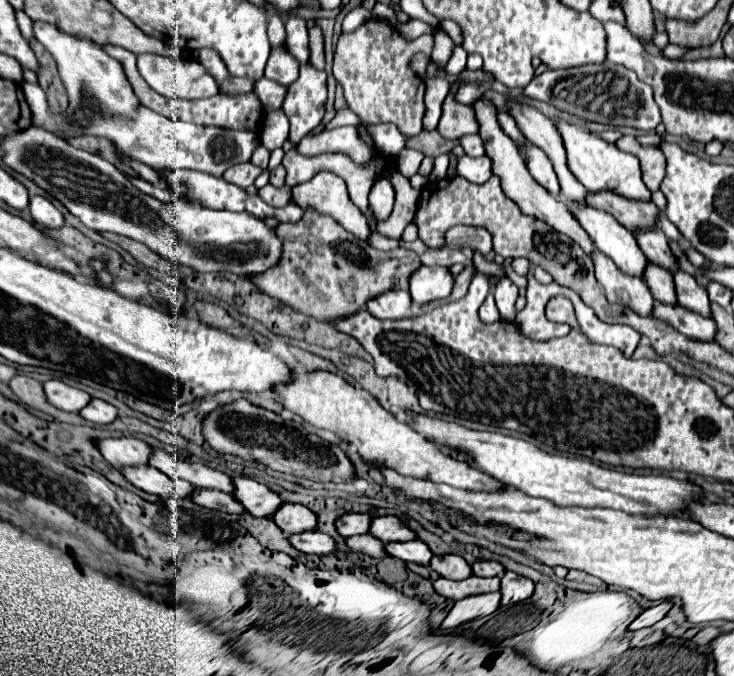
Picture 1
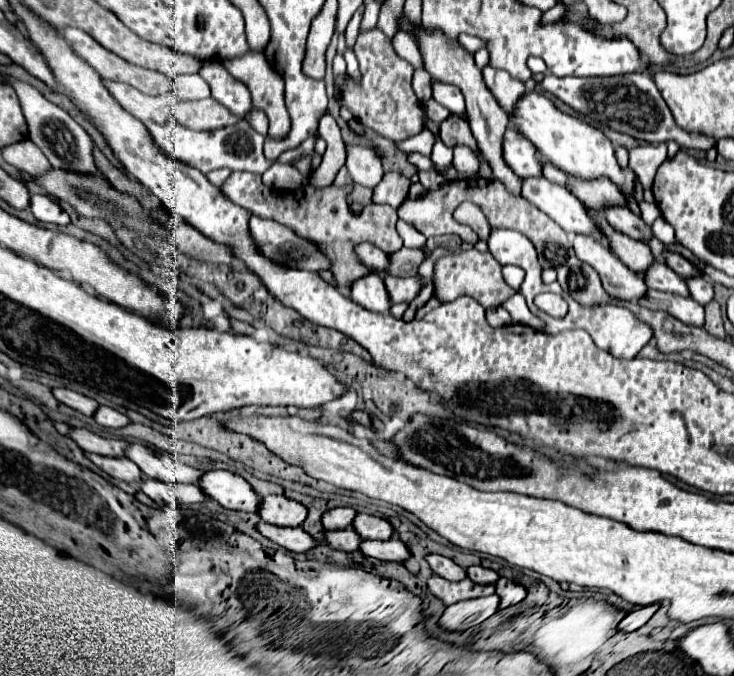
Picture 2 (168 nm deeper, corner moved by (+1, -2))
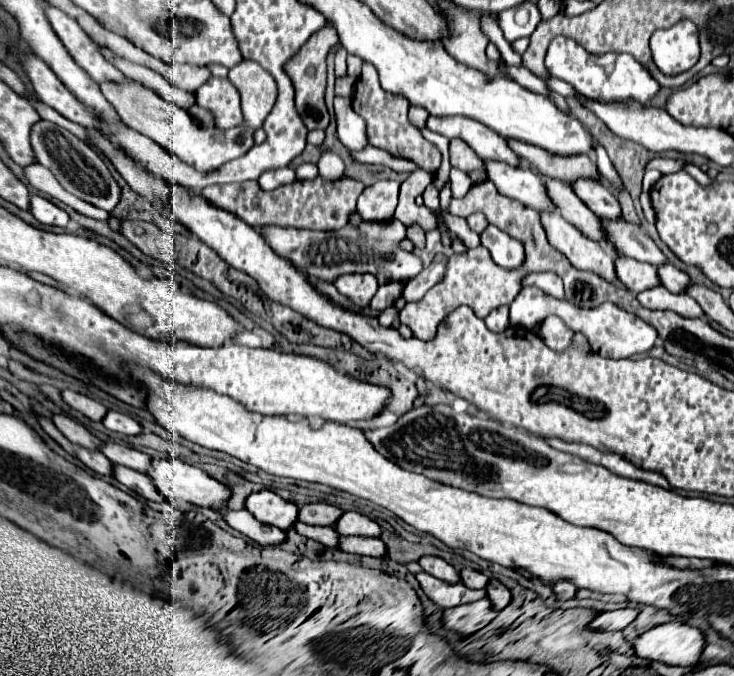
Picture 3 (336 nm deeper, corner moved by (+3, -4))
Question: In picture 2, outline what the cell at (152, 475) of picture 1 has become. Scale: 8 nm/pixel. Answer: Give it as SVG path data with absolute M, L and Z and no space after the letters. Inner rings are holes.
M87 454L87 458L95 466L99 466L103 472L107 472L109 476L123 480L127 484L139 484L139 480L143 480L141 468L127 458L107 458L107 456L99 456L99 454Z

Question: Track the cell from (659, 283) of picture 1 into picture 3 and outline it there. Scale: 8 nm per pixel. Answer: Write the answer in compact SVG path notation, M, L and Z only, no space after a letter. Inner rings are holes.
M545 178L545 188L547 188L547 194L549 194L551 202L555 204L555 208L559 210L559 214L567 222L571 222L577 230L581 230L587 238L591 238L595 242L603 242L605 240L605 232L603 232L601 222L577 198L577 194L573 194L569 184L565 184L561 180L555 180L555 178Z

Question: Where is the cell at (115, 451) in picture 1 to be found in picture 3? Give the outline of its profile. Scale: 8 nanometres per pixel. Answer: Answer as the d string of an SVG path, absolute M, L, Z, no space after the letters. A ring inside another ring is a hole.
M53 414L51 420L53 420L53 424L63 432L63 436L69 438L71 442L75 442L75 444L79 444L79 446L83 446L83 448L87 448L87 450L99 450L101 440L95 438L85 426L77 424L75 420L67 418L65 414Z

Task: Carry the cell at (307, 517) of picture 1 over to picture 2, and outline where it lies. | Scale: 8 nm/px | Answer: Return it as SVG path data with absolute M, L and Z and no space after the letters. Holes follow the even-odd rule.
M265 496L259 514L269 524L275 524L281 528L285 528L285 526L297 528L305 522L307 508L295 500L285 498L285 496Z

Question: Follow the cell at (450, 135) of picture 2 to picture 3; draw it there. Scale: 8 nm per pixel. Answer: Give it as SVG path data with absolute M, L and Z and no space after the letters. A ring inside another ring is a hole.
M451 140L449 156L451 156L451 166L457 170L463 170L467 174L471 170L483 170L481 158L477 158L477 154L473 154L473 150L469 150L469 146L461 140Z

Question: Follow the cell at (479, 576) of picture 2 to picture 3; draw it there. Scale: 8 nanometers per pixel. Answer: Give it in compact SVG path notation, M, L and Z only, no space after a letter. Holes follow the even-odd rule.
M473 568L461 570L459 576L461 576L461 580L463 580L463 584L465 584L467 588L485 588L487 582L489 582L489 578L487 578L483 572L477 572L477 570L473 570Z

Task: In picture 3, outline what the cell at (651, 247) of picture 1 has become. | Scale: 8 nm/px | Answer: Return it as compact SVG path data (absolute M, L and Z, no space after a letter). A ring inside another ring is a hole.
M579 178L579 182L573 182L571 188L597 216L603 216L609 220L617 220L621 216L619 202L599 180Z

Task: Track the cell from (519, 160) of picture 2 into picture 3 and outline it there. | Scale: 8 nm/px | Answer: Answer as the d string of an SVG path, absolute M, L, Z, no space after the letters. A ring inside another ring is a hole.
M429 116L427 128L447 138L461 138L481 160L501 160L511 166L519 164L519 156L507 146L505 138L501 138L497 132L493 132L491 128L483 126L477 120L465 116L451 116L451 118Z

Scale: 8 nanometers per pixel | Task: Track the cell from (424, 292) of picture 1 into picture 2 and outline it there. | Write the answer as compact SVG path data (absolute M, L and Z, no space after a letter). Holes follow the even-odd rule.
M385 276L385 284L387 284L387 292L391 302L411 302L419 290L423 288L421 284L421 276L405 276L405 278L397 278L397 276Z

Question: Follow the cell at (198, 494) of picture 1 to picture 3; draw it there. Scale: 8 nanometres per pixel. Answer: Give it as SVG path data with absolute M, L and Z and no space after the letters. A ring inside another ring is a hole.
M113 464L113 478L117 482L121 482L123 486L127 486L129 490L137 492L139 496L147 498L147 500L155 500L155 502L161 502L161 494L157 494L153 482L147 478L147 474L141 474L137 470L131 470L131 468L125 468L125 466L119 466L119 464Z

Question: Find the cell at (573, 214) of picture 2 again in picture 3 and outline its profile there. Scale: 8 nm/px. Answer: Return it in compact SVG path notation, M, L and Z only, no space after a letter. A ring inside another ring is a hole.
M483 160L487 178L497 186L497 190L509 198L523 202L533 210L555 210L553 202L547 196L543 178L529 170L527 166L511 166L505 162Z

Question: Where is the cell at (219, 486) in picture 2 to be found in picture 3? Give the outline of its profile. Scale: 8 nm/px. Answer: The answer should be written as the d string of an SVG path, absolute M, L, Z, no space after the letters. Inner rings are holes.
M153 458L153 466L149 468L147 476L153 480L155 488L171 502L183 500L195 506L207 506L207 508L225 508L231 492L227 486L221 486L221 482L217 482L215 478L207 476L201 468L185 464L177 458Z

